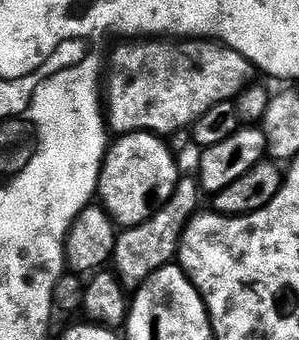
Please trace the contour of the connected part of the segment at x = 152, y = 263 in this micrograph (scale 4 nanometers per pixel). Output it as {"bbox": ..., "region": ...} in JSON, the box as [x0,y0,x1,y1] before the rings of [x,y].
{"bbox":[111,178,199,288],"region":[[[178,178],[168,195],[169,200],[161,208],[158,206],[149,218],[144,219],[139,225],[124,228],[116,236],[111,256],[111,267],[126,288],[136,288],[144,283],[151,273],[155,273],[166,263],[172,263],[177,259],[181,235],[185,232],[189,220],[198,214],[197,195],[199,196],[199,186],[196,178]]]}

